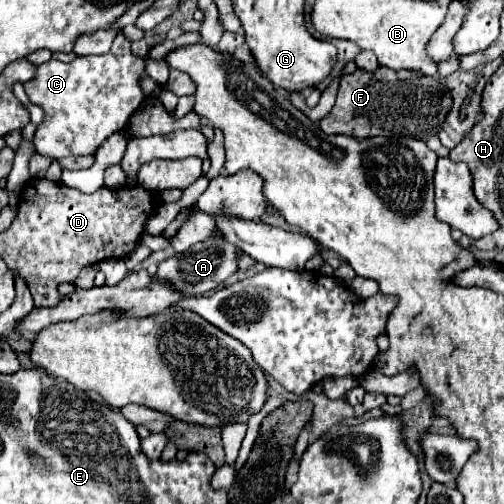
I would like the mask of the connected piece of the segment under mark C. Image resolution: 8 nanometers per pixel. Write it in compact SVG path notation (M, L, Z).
M119 33L109 53L77 57L71 63L61 63L51 59L37 67L35 77L25 83L25 93L33 105L45 111L45 117L33 137L39 155L51 159L69 157L69 155L95 155L95 151L101 147L105 139L109 139L119 131L127 131L131 115L139 111L141 105L149 99L141 87L141 77L145 75L145 61L141 57L135 57L129 45L131 41L123 33Z

